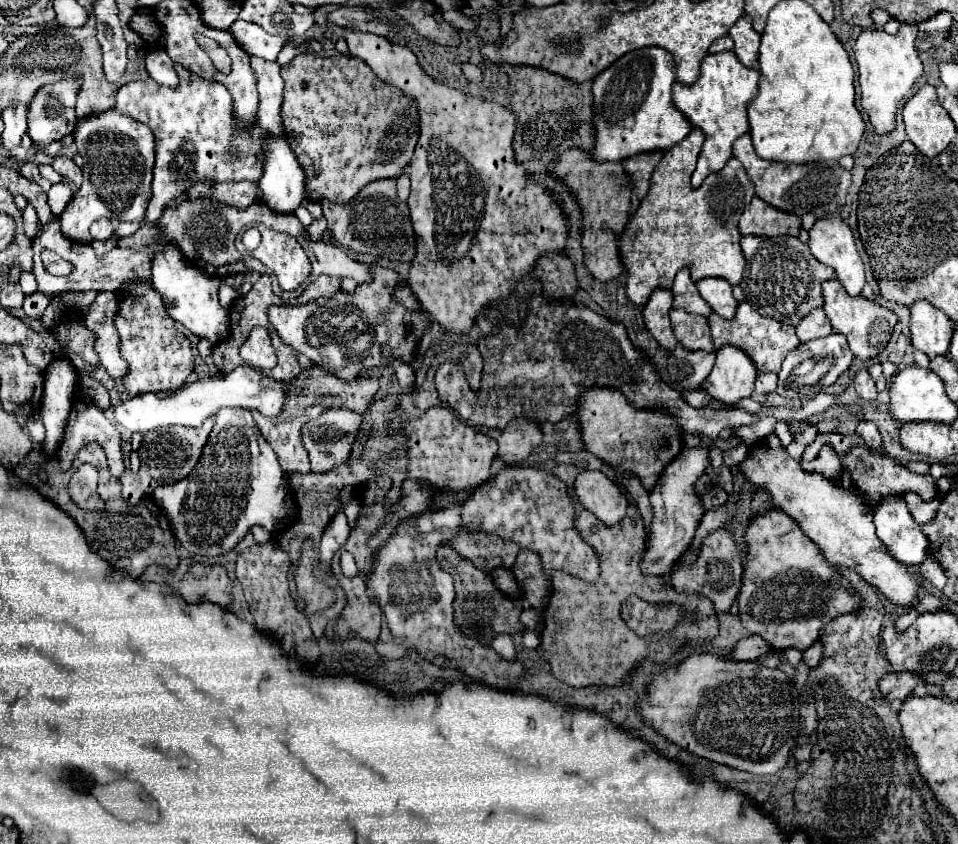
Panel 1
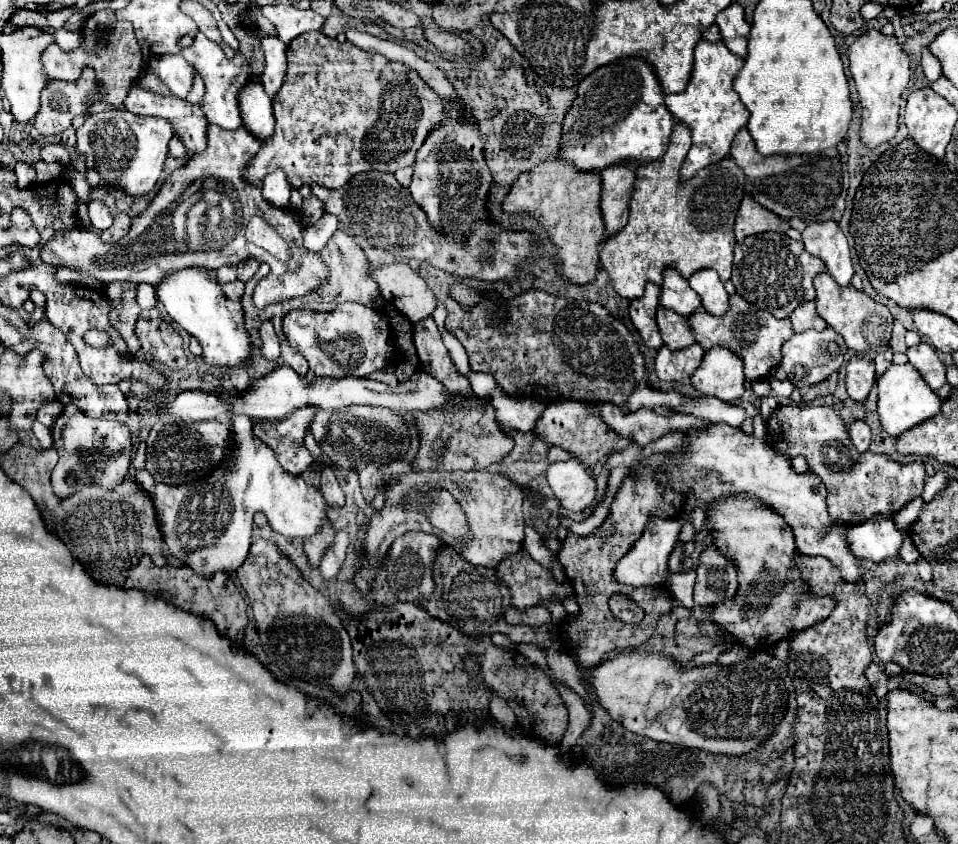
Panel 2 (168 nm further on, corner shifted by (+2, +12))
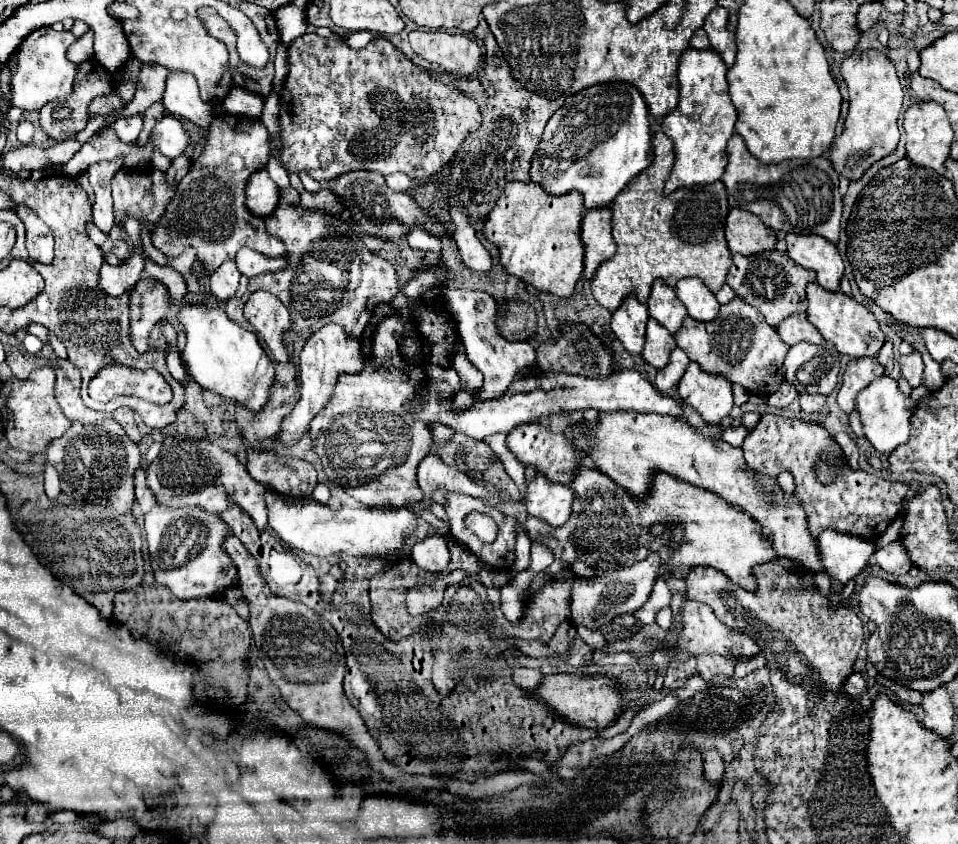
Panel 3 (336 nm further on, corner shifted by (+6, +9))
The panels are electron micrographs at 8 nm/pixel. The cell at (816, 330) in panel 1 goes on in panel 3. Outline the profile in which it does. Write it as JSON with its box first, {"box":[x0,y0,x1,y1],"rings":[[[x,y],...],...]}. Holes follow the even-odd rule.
{"box":[777,313,821,345],"rings":[[[797,313],[787,317],[779,327],[777,327],[779,337],[787,343],[787,345],[795,345],[801,341],[809,341],[809,343],[821,343],[821,333],[809,323],[805,313]]]}

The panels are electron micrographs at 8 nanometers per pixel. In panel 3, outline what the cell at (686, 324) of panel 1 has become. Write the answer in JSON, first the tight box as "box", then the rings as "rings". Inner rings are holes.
{"box":[643,317,677,369],"rings":[[[649,317],[647,323],[647,341],[645,341],[645,349],[643,349],[643,359],[647,363],[651,363],[653,367],[661,369],[669,363],[669,351],[673,351],[673,347],[677,347],[675,337],[669,335],[669,331],[665,331],[665,327],[661,327],[661,323],[657,323],[653,317]]]}

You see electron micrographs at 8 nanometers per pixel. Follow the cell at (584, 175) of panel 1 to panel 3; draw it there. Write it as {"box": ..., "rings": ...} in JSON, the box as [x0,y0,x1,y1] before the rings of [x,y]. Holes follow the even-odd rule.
{"box":[485,183,585,297],"rings":[[[507,183],[493,211],[485,221],[485,237],[499,247],[501,265],[515,277],[559,297],[573,295],[577,281],[583,277],[585,247],[581,241],[581,221],[585,203],[573,191],[565,195],[549,195],[537,183]]]}

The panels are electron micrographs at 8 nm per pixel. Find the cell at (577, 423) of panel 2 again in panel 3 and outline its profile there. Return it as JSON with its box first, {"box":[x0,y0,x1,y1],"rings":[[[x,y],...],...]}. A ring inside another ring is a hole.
{"box":[507,423,581,485],"rings":[[[525,423],[521,427],[515,427],[507,435],[507,447],[523,465],[535,465],[539,473],[543,473],[549,481],[555,481],[555,483],[571,485],[575,477],[575,469],[579,469],[581,451],[575,447],[569,431],[553,433],[549,427],[543,427],[541,423]]]}

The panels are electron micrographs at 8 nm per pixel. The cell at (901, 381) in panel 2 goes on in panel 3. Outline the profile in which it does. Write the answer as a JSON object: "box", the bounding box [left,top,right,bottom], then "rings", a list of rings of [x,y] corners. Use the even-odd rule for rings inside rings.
{"box":[857,375,917,453],"rings":[[[889,375],[877,377],[869,387],[865,387],[857,395],[857,411],[861,413],[861,423],[865,437],[879,453],[891,453],[895,447],[903,445],[909,439],[911,417],[917,403],[911,397],[905,397],[897,385],[897,381]]]}

